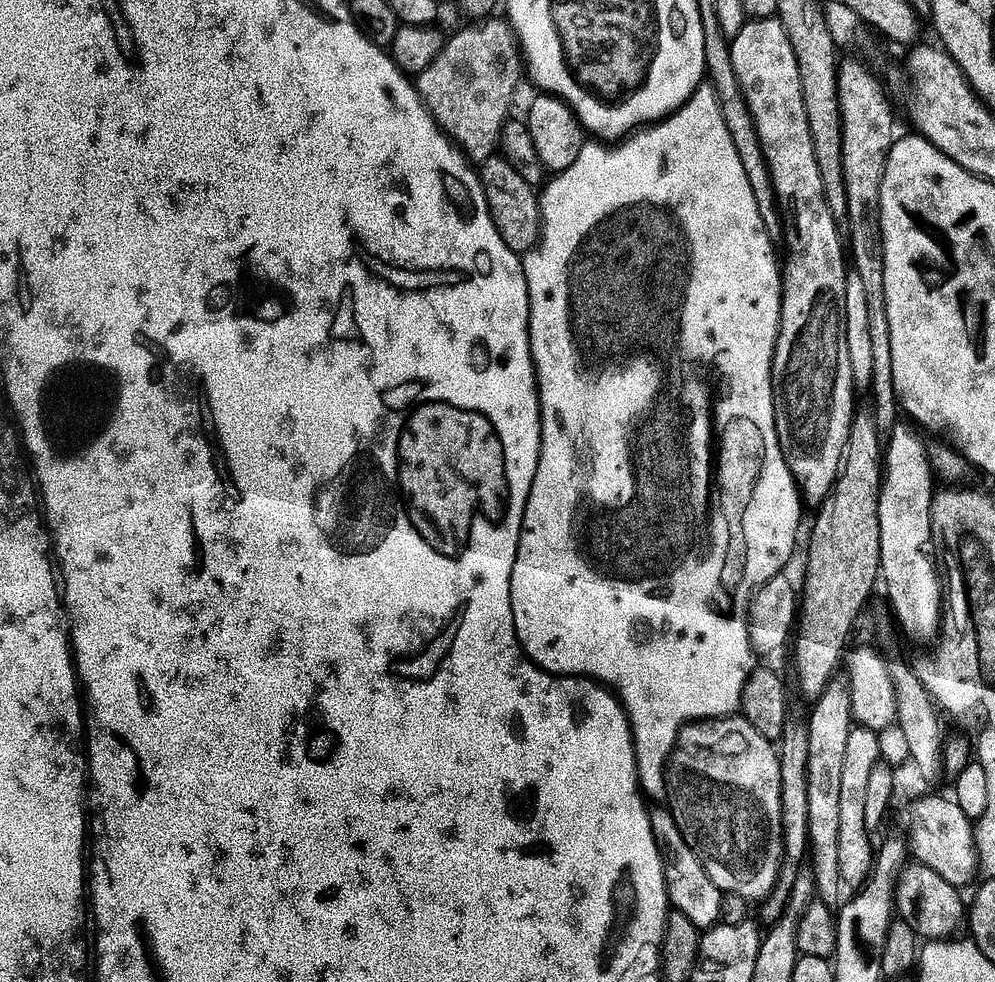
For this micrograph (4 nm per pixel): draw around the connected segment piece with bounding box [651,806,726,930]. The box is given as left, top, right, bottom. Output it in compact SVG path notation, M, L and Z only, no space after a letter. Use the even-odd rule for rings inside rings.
M664 806L651 809L652 829L660 847L660 855L664 858L664 873L668 887L668 902L675 911L681 912L699 930L715 928L721 923L720 915L724 912L725 893L721 892L707 873L701 858L687 845L686 838L679 830L678 822Z

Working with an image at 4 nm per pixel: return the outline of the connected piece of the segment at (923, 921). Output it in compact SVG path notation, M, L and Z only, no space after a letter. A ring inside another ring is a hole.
M912 862L900 874L896 885L895 909L899 919L905 920L912 927L919 939L924 942L944 942L955 937L960 928L960 923L966 920L966 900L942 874L934 874L925 864Z

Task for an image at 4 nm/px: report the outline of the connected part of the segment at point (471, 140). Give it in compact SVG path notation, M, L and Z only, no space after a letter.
M489 18L475 26L468 26L472 28L462 29L457 36L449 35L442 54L438 54L438 58L434 58L434 62L430 62L430 66L415 81L416 90L423 98L428 113L436 119L436 125L476 166L497 155L505 125L513 115L512 99L516 96L520 76L522 80L522 53L516 33L507 19L496 19Z

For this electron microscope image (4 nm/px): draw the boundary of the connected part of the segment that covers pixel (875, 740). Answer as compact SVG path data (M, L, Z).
M853 727L846 745L846 762L843 763L842 798L839 803L838 866L845 885L859 889L871 876L874 867L873 833L866 824L866 793L869 791L870 774L881 761L879 738L871 728Z

